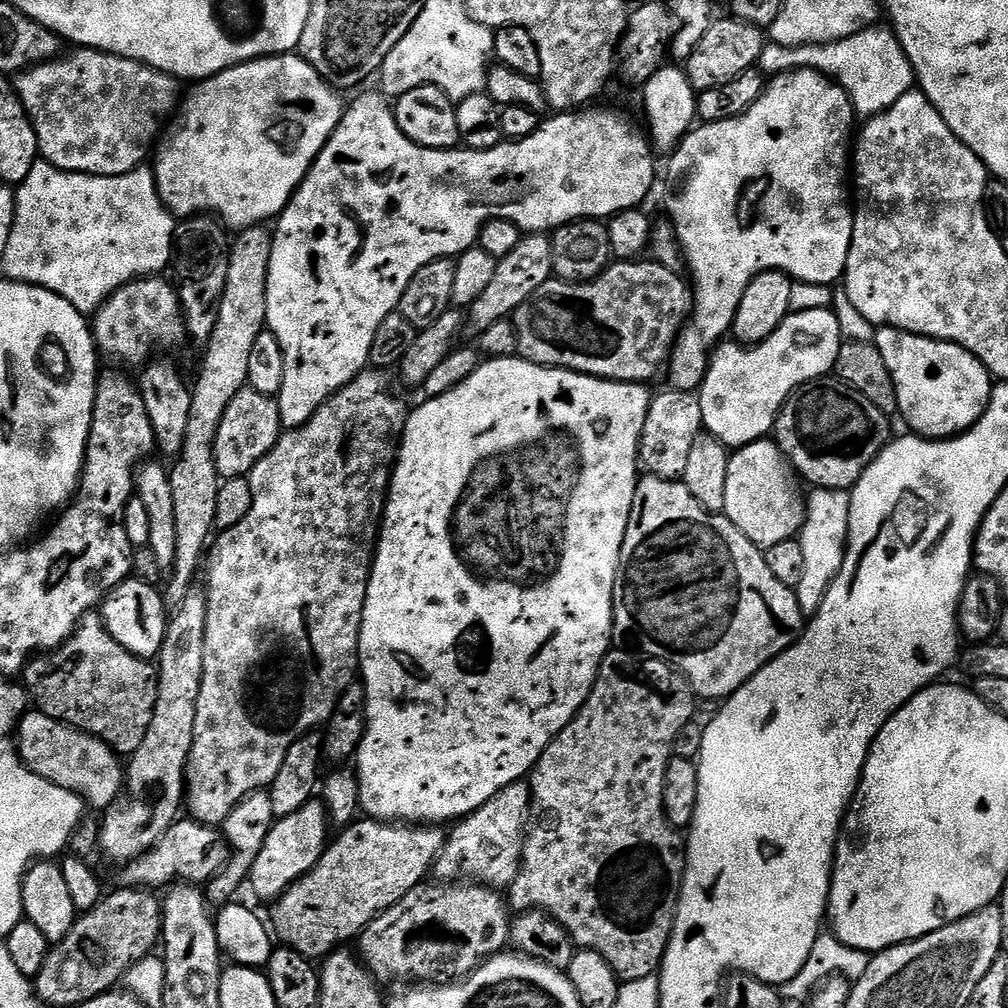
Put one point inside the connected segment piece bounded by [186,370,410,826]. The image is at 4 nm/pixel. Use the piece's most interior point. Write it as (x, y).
(286, 588)

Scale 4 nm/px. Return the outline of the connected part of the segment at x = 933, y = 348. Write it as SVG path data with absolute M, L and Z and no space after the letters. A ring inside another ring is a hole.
M877 327L874 343L894 378L899 415L915 435L947 440L980 421L992 397L994 377L977 356L948 340L916 336L901 328Z

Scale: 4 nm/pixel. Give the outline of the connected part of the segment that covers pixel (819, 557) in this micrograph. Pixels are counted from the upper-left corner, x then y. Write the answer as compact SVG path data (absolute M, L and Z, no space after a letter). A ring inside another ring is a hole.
M813 487L811 491L806 496L804 525L798 537L804 551L804 572L794 589L799 611L805 614L815 614L822 606L822 598L826 598L826 590L830 590L848 548L848 517L842 514L841 489Z

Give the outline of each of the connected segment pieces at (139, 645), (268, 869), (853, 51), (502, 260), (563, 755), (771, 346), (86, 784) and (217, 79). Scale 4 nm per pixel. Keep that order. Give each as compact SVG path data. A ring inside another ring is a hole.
M136 579L123 580L113 592L104 597L102 615L106 630L110 630L116 642L126 646L130 654L141 656L142 659L152 662L159 657L162 650L162 642L168 633L170 614L166 609L166 600L161 589L159 592L154 585Z
M313 798L306 802L300 810L294 810L289 816L282 816L272 825L270 834L266 834L266 842L262 842L262 850L258 850L258 858L254 858L254 866L250 873L250 888L256 891L260 900L275 901L296 880L301 880L320 860L326 845L329 843L328 828L330 817L328 807L323 799Z
M873 26L829 44L786 46L768 42L764 45L758 67L769 77L779 76L782 72L796 72L799 68L815 68L844 87L856 107L857 117L876 116L894 106L902 94L913 91L916 84L910 58L906 58L895 32L891 27L880 27Z
M524 234L514 246L514 250L503 253L497 259L494 279L490 286L486 286L485 292L471 304L466 312L466 320L469 325L476 327L477 333L482 333L499 320L507 320L512 313L538 290L547 280L553 279L552 271L552 241L544 234Z
M609 650L605 654L604 661L596 671L596 681L586 702L578 710L575 718L552 739L550 746L546 746L546 750L538 758L535 768L530 773L532 790L530 823L522 837L520 869L506 888L507 903L517 913L533 910L547 912L568 931L577 949L589 948L602 954L602 958L606 958L606 962L614 966L621 981L656 976L660 970L660 963L664 960L666 946L672 937L676 907L680 901L680 887L684 881L686 840L666 818L662 806L662 786L666 778L666 766L674 754L672 751L674 738L678 730L682 730L682 726L686 726L686 722L690 722L697 715L697 697L693 693L692 685L667 660L658 660L655 656L646 656L636 650L624 651L628 652Z
M832 308L792 312L761 344L745 346L739 342L721 342L716 345L709 361L704 380L698 389L702 406L704 428L730 450L744 450L763 441L776 427L782 406L796 389L812 380L827 377L835 369L838 350L842 343L840 323Z
M29 710L21 716L14 743L20 759L31 772L78 794L97 810L110 807L124 790L126 768L111 746L89 732L81 732L79 728L71 728L50 718L44 712Z
M299 54L262 56L258 60L248 60L245 64L235 64L233 68L227 68L219 72L217 76L210 76L207 80L193 83L189 88L192 89L186 92L182 103L171 117L170 123L163 129L158 140L158 147L154 152L154 160L156 156L154 171L158 194L173 217L187 218L193 214L215 214L232 230L253 228L268 222L264 220L270 219L269 221L271 221L273 218L279 217L285 206L292 201L292 195L304 180L304 175L311 170L318 154L326 146L326 142L332 137L334 130L340 125L340 119L344 117L346 107L346 100L340 97L343 95L328 81L323 80L318 74L318 70L314 70L314 66L310 66L310 62L306 62Z

